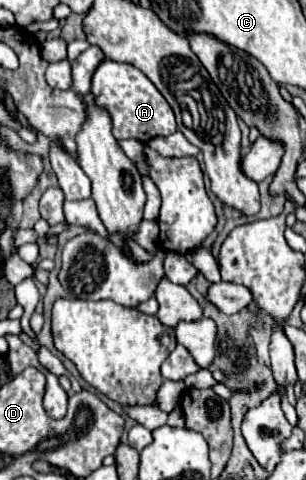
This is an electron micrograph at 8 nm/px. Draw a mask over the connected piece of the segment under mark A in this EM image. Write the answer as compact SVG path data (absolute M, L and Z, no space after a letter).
M103 60L93 74L91 92L97 96L97 104L103 106L113 120L113 136L121 138L135 138L147 144L151 138L169 136L177 130L175 116L167 100L161 92L153 86L153 82L135 66L121 64L113 60Z

